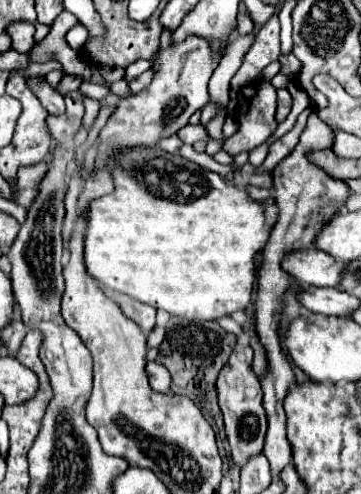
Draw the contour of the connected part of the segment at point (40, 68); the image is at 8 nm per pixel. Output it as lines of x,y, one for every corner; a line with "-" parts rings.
29,60
29,64
25,71
25,78
34,77
35,75
45,75
51,70
60,70
62,73
66,73
63,66
58,61
52,60
47,63
35,63

